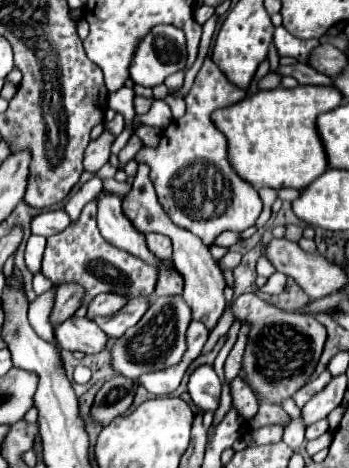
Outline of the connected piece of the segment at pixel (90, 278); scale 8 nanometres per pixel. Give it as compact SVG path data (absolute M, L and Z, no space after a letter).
M97 200L89 202L81 216L71 222L63 232L49 236L45 254L43 254L43 266L41 274L51 280L53 286L59 284L77 284L83 288L83 302L81 306L89 306L89 302L97 294L119 294L127 298L145 296L153 300L155 284L157 284L157 270L143 260L107 244L107 240L99 234L97 228Z

